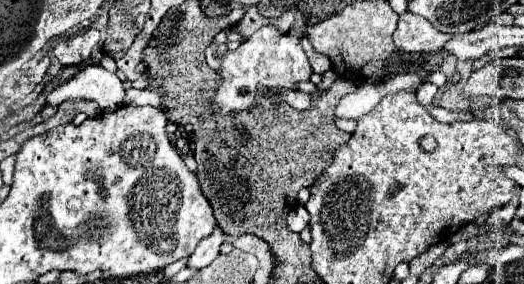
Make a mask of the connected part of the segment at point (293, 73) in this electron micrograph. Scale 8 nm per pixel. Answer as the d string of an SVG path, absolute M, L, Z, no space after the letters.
M268 24L268 26L262 26L258 32L254 32L248 40L242 40L236 50L230 50L224 54L222 66L218 72L220 84L212 100L214 122L218 126L218 132L224 144L238 148L238 146L244 146L244 142L248 140L248 134L242 130L242 126L234 124L234 116L256 108L256 96L260 86L296 90L298 82L310 80L312 66L300 46L300 40L302 40L300 34L284 34L276 26Z

